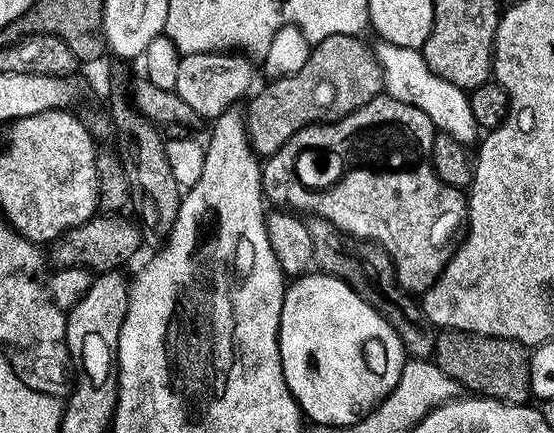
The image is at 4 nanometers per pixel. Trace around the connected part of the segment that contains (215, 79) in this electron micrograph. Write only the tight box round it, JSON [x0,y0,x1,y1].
[174,51,253,120]

